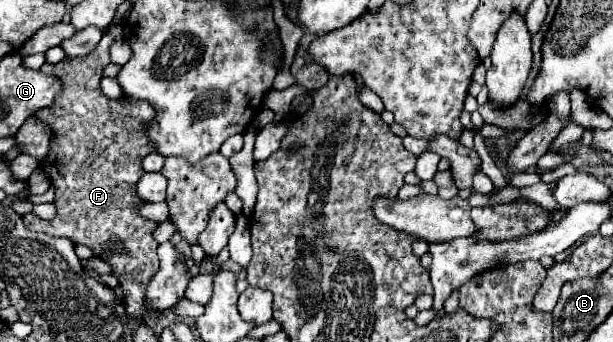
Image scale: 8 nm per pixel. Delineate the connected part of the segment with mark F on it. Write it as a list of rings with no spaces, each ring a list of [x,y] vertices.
[[[115,24],[87,56],[65,58],[59,64],[41,66],[41,72],[59,78],[63,84],[57,100],[35,114],[37,120],[51,128],[49,152],[39,168],[55,190],[57,214],[51,220],[41,220],[31,212],[23,216],[23,224],[33,232],[65,236],[73,244],[89,246],[95,256],[113,268],[113,276],[119,280],[125,296],[125,310],[131,316],[145,318],[145,288],[159,270],[155,252],[157,242],[151,238],[157,224],[137,214],[135,206],[139,204],[139,198],[135,196],[133,186],[143,176],[141,160],[153,152],[141,124],[151,122],[155,112],[147,102],[123,104],[121,100],[111,100],[99,88],[103,68],[109,64],[109,46],[113,40],[121,38],[123,28]]]

